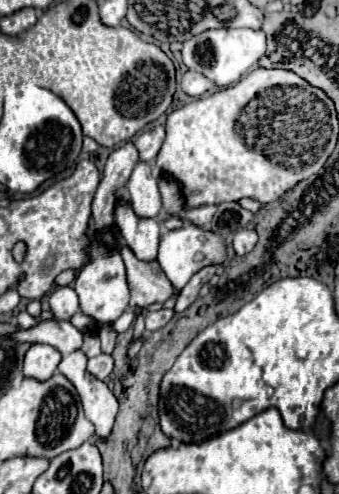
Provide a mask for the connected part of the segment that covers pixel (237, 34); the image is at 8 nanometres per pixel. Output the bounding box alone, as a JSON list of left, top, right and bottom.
[184,29,266,87]

